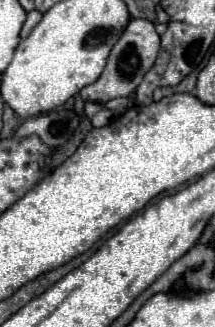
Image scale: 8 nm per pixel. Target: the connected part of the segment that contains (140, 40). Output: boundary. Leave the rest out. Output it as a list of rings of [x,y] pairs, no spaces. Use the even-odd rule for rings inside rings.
[[[133,18],[129,20],[127,28],[123,30],[119,42],[113,46],[107,66],[103,70],[103,74],[89,86],[85,86],[81,90],[83,100],[93,100],[93,102],[107,102],[111,98],[119,98],[119,96],[129,96],[143,80],[143,76],[147,74],[147,70],[153,66],[157,54],[159,54],[159,34],[155,32],[153,22],[145,20],[145,18]]]

